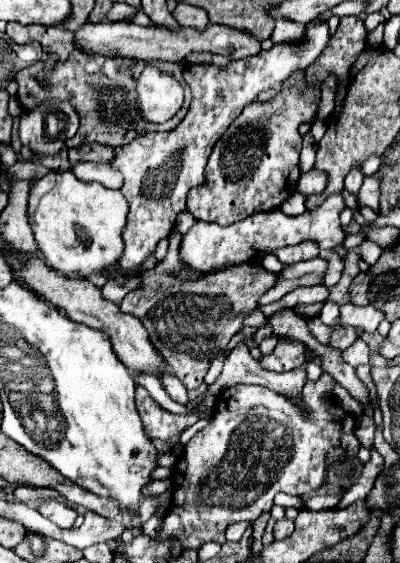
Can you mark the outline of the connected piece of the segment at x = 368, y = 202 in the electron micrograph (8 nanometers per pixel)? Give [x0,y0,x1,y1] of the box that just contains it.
[358,175,382,212]

